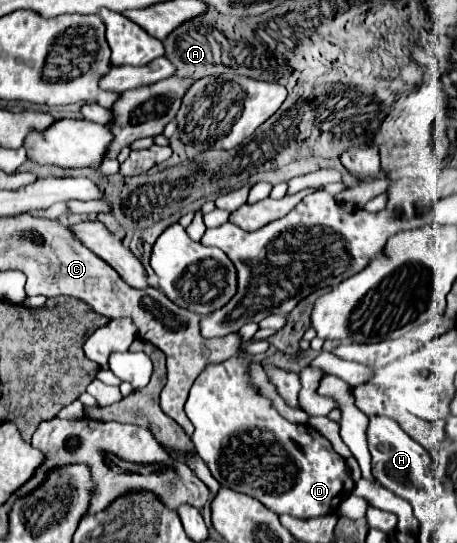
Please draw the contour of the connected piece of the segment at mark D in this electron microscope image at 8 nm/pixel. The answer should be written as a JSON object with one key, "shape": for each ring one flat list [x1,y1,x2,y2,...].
{"shape":[[233,356,219,364,209,364,191,388,185,412,195,426,191,436,195,450,209,466,213,478,221,486,257,498,277,514,291,514,295,518,325,516,335,512,341,500,345,500,355,488,345,460,333,450,325,436,321,436,311,426,295,426,287,422,275,410,275,406,271,406,271,402,267,402,267,398,255,390,255,384,249,380,249,360,243,356]]}

